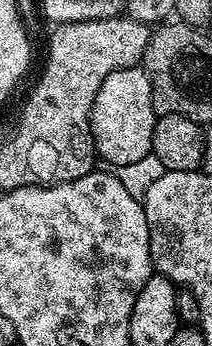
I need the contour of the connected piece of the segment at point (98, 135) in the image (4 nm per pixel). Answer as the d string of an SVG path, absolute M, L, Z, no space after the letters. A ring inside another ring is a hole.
M142 68L122 69L105 75L105 83L101 83L91 108L91 134L96 154L111 165L135 165L150 158L156 116L151 84Z

